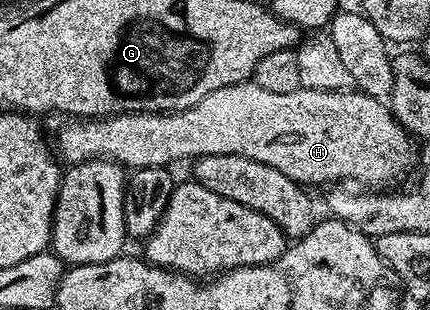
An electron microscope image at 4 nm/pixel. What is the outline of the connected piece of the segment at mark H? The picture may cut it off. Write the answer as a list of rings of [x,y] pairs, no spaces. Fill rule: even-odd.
[[[246,81],[215,89],[215,93],[207,93],[203,101],[191,105],[185,111],[126,113],[112,117],[89,117],[84,121],[70,123],[73,124],[58,133],[57,147],[55,143],[56,154],[65,165],[85,163],[89,159],[112,159],[126,168],[136,169],[169,167],[180,159],[192,160],[206,155],[238,155],[263,161],[263,165],[279,169],[279,173],[302,185],[341,185],[348,181],[365,189],[388,188],[413,167],[414,140],[403,129],[403,125],[399,125],[397,118],[382,100],[356,89],[324,91],[300,86],[291,93],[270,93],[268,89],[259,89],[257,83]]]

